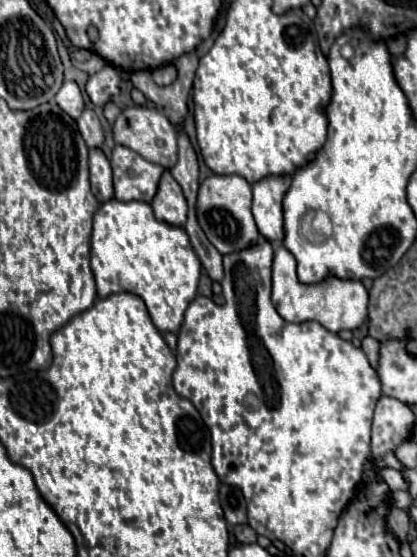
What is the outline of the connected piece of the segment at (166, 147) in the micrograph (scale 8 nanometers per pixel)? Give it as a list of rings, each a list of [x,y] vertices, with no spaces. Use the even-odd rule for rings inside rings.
[[[133,106],[125,108],[113,124],[113,138],[117,144],[135,150],[149,162],[161,164],[165,168],[173,168],[177,162],[177,134],[169,118],[159,112],[155,106]]]

